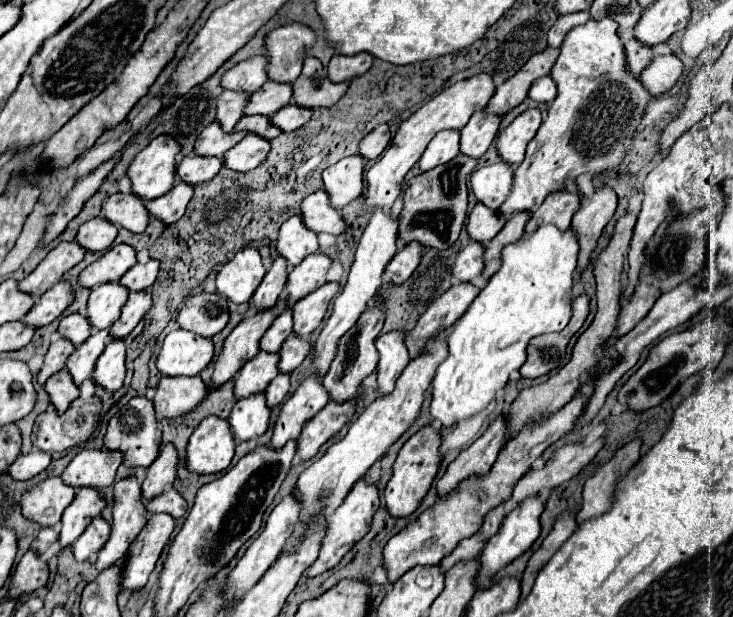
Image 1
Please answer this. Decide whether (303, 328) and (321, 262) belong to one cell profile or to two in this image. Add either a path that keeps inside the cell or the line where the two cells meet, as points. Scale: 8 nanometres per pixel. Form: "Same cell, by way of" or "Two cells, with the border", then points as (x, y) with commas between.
Two cells, with the border (293, 308), (294, 303), (302, 300), (313, 290), (317, 290), (319, 286), (326, 283)

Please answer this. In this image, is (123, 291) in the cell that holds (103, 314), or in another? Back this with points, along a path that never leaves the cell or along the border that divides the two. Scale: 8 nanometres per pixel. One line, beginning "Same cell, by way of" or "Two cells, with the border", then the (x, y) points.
Same cell, by way of (105, 314)

